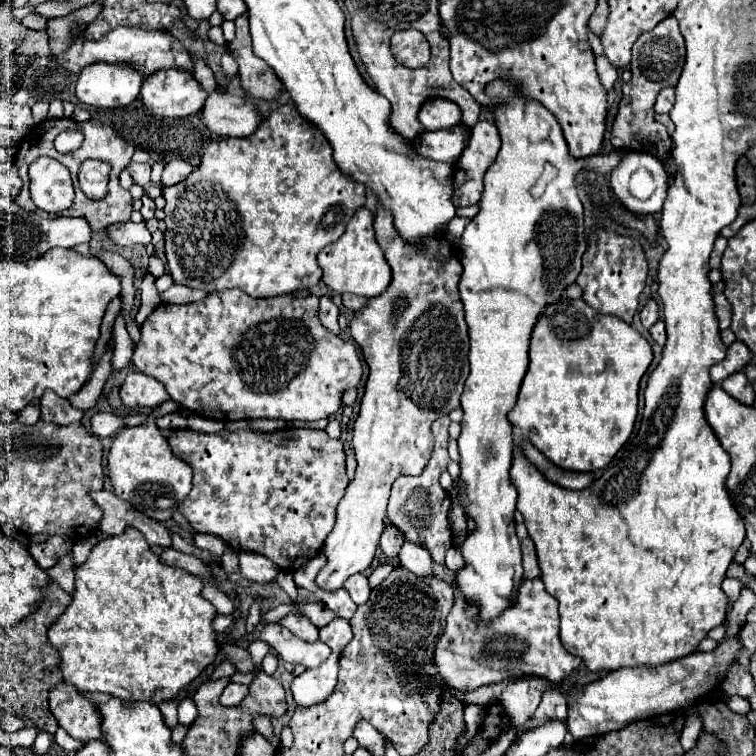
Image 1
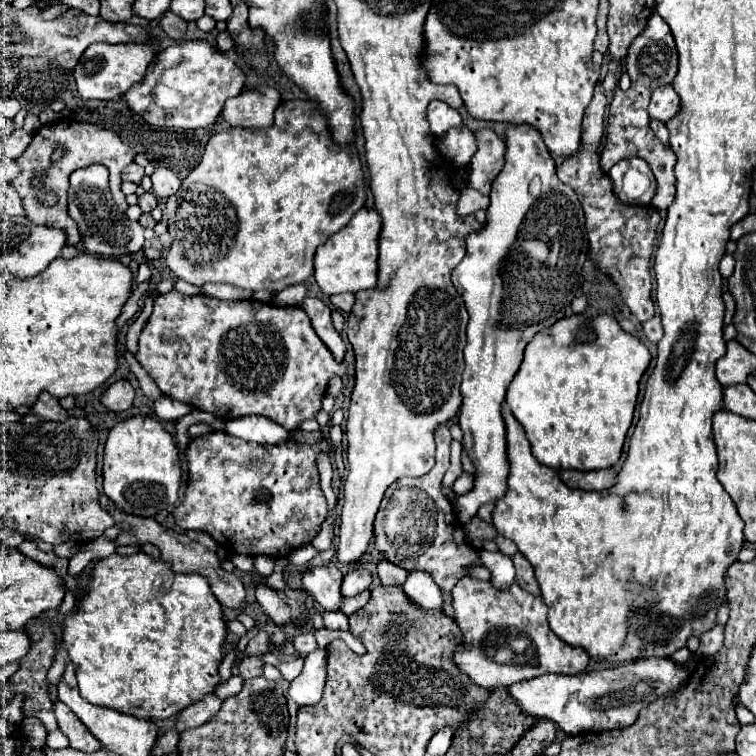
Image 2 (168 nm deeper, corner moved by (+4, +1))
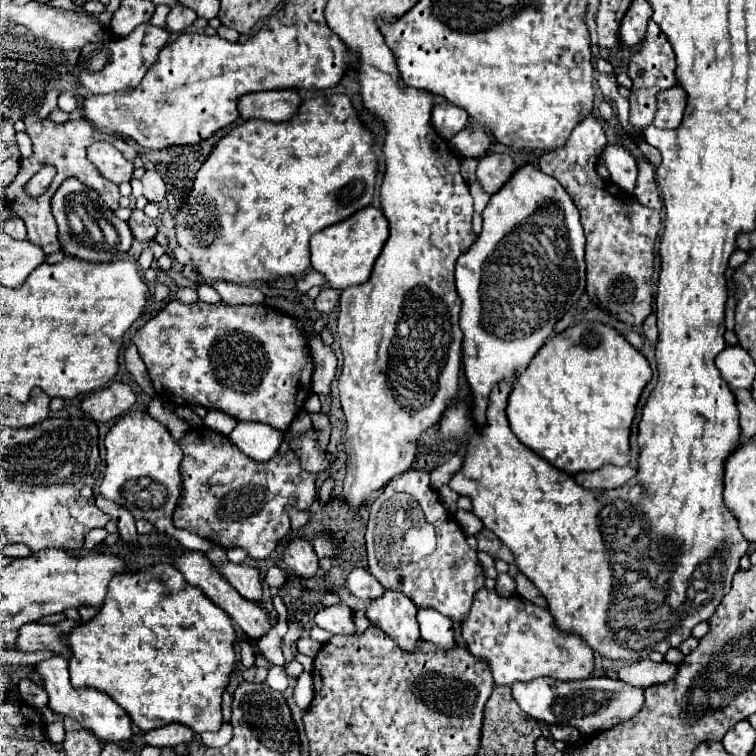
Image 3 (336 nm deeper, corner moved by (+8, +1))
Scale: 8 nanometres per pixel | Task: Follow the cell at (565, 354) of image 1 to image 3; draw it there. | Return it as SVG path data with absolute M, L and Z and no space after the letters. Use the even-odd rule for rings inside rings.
M576 323L562 333L550 337L530 365L514 379L508 399L508 421L514 435L536 455L552 463L564 473L596 471L602 465L626 465L630 461L628 433L636 413L636 403L652 379L648 359L634 349L616 329L604 323Z

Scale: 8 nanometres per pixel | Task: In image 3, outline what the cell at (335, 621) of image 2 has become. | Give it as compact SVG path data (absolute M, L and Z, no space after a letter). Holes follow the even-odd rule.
M344 603L320 609L316 613L314 621L318 627L322 627L334 635L348 635L348 633L354 633L354 629L356 629L352 623L352 609Z

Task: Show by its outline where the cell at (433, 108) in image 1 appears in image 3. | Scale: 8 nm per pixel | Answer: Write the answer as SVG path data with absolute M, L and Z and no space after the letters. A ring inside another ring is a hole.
M440 103L434 105L432 109L432 127L446 141L458 131L462 131L466 127L466 121L468 121L468 113L452 103Z

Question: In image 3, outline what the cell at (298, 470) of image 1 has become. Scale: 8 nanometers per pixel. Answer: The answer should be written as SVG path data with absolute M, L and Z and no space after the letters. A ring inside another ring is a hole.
M204 425L190 429L182 437L180 447L184 451L180 473L186 493L180 501L180 507L176 507L174 511L174 525L200 537L206 537L218 547L224 549L240 547L248 553L250 559L266 559L274 553L278 541L284 535L288 535L290 521L286 505L310 509L316 499L316 475L310 475L310 471L302 471L302 461L292 451L276 453L268 461L254 461L248 455L244 455L238 447L234 447L234 443L230 443L226 435L220 435Z

